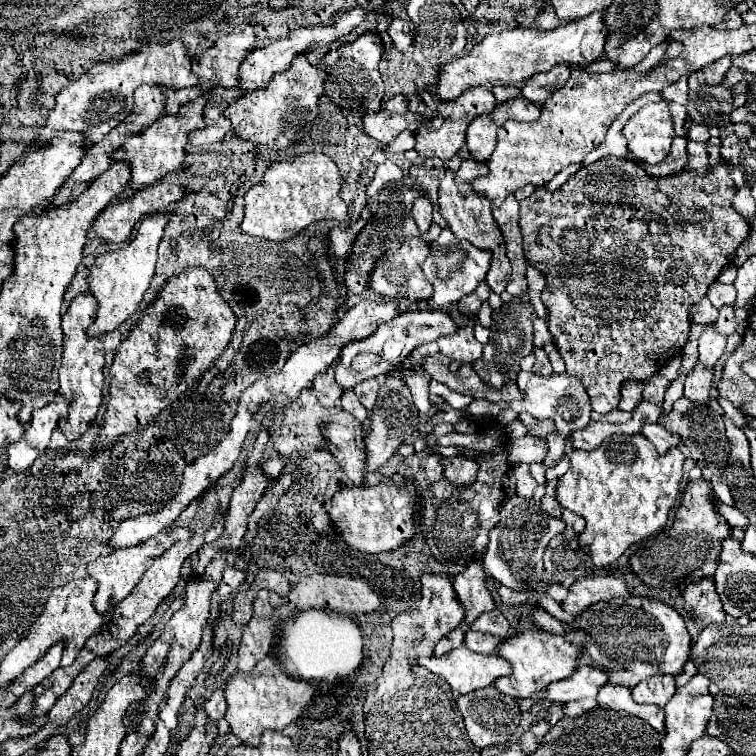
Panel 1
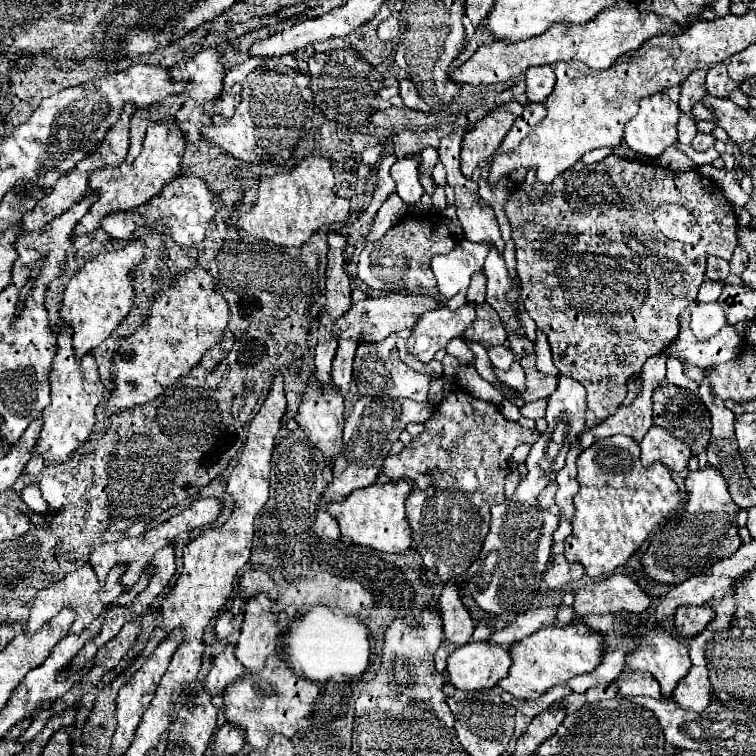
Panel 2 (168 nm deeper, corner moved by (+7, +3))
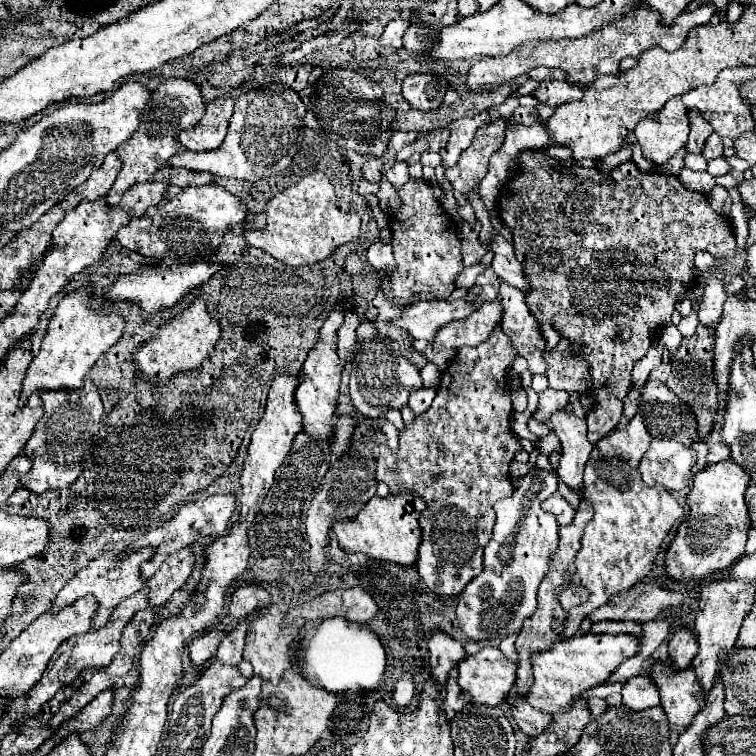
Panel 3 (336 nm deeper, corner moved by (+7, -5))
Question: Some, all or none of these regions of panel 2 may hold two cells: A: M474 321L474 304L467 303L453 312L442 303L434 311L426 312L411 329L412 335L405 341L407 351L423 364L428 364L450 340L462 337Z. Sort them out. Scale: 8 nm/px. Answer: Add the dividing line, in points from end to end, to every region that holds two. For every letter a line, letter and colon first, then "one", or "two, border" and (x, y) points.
A: one

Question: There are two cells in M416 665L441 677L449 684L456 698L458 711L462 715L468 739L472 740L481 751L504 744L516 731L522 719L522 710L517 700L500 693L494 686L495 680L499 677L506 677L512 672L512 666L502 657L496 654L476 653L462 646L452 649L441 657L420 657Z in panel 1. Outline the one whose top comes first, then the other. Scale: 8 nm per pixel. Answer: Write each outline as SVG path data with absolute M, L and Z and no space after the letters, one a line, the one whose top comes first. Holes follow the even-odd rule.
M464 646L452 649L452 651L441 657L420 657L417 659L416 665L444 679L449 684L455 697L465 695L476 689L482 689L482 687L488 687L488 685L494 684L494 681L499 677L506 677L512 672L512 666L502 657L496 656L496 654L476 653Z
M494 684L482 687L482 689L476 689L465 695L458 695L455 698L458 711L464 721L468 739L472 740L474 745L481 751L492 746L504 744L516 731L522 719L522 710L517 704L517 700L509 697L509 695L500 693Z

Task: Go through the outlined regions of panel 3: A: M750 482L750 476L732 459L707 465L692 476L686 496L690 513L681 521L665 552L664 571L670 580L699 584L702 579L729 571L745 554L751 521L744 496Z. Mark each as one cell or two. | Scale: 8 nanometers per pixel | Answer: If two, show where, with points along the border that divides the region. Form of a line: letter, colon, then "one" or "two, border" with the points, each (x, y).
A: one

